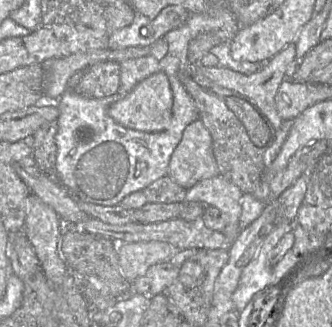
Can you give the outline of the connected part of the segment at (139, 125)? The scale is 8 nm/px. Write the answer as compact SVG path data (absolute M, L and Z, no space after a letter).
M157 72L139 82L124 98L113 103L109 116L125 128L143 132L166 130L172 119L173 94L167 75Z

